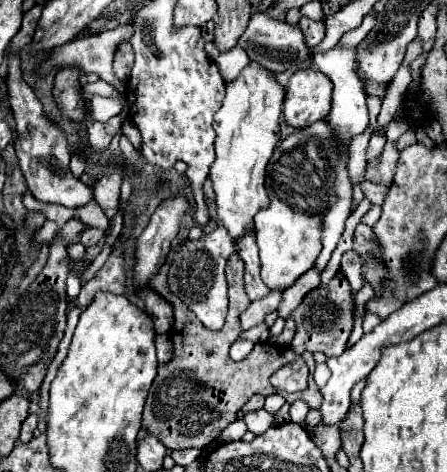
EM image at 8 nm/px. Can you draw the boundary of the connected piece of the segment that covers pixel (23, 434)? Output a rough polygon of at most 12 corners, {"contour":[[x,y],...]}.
{"contour":[[30,413],[22,423],[20,441],[30,441],[38,425],[38,415]]}

